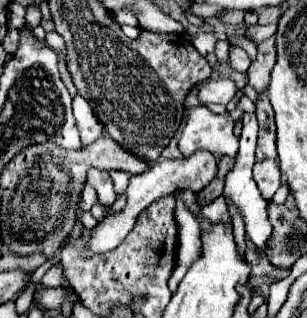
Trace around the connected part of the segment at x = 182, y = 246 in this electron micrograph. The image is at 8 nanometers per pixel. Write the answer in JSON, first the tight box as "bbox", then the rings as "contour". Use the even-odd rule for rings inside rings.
{"bbox":[169,198,201,294],"contour":[[[175,198],[175,220],[179,224],[179,254],[177,254],[177,268],[169,278],[169,290],[175,294],[177,284],[185,276],[191,262],[199,258],[201,252],[201,228],[195,220],[193,212],[183,204],[181,198]]]}

